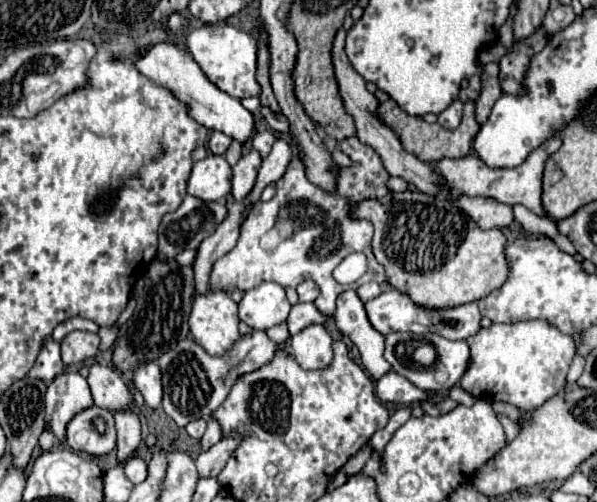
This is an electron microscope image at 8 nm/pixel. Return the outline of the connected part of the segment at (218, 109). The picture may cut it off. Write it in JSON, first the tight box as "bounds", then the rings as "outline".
{"bounds":[136,43,254,143],"outline":[[[158,43],[158,45],[150,47],[150,51],[146,51],[146,55],[142,55],[142,59],[138,59],[136,67],[148,79],[154,79],[156,83],[162,83],[162,87],[170,87],[170,91],[174,91],[174,97],[182,99],[188,105],[190,115],[198,123],[202,123],[204,127],[214,129],[214,131],[222,131],[228,137],[238,139],[240,143],[250,139],[252,129],[254,129],[252,113],[248,109],[244,109],[238,99],[226,95],[224,91],[218,91],[218,87],[214,87],[206,79],[206,75],[198,67],[198,63],[190,55],[186,55],[184,51],[178,51],[178,47]]]}

